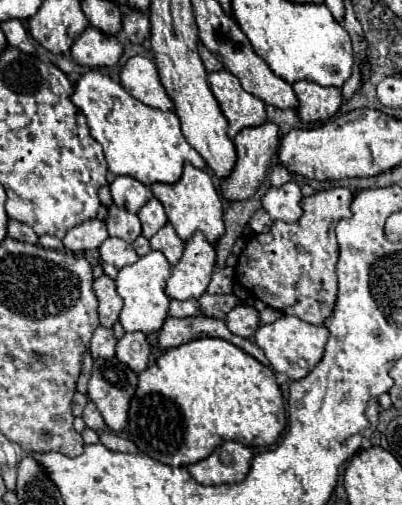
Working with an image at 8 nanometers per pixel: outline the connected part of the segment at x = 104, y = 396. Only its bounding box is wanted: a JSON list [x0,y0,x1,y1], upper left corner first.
[88,359,138,431]

